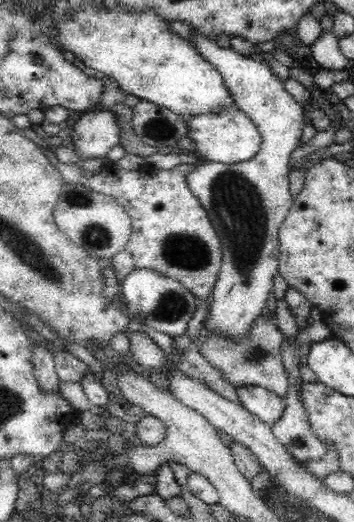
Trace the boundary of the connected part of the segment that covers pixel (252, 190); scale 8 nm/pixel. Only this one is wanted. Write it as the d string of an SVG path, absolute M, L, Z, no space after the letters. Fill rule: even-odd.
M189 26L186 40L194 50L207 60L224 77L234 99L235 106L251 120L262 136L262 150L248 162L242 164L222 164L210 161L195 163L185 176L188 190L206 211L209 221L221 244L221 267L208 299L207 314L202 328L222 341L240 341L252 330L254 322L267 310L268 300L273 292L274 278L279 274L279 228L286 220L294 197L290 192L288 159L297 148L302 129L305 127L302 109L282 86L282 81L274 75L267 64L249 59L231 47L221 47L214 37L208 37Z

